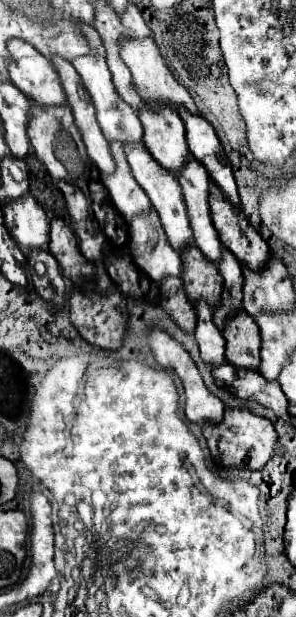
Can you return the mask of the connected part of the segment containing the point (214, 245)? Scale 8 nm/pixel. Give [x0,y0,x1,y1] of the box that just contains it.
[177,159,221,265]

